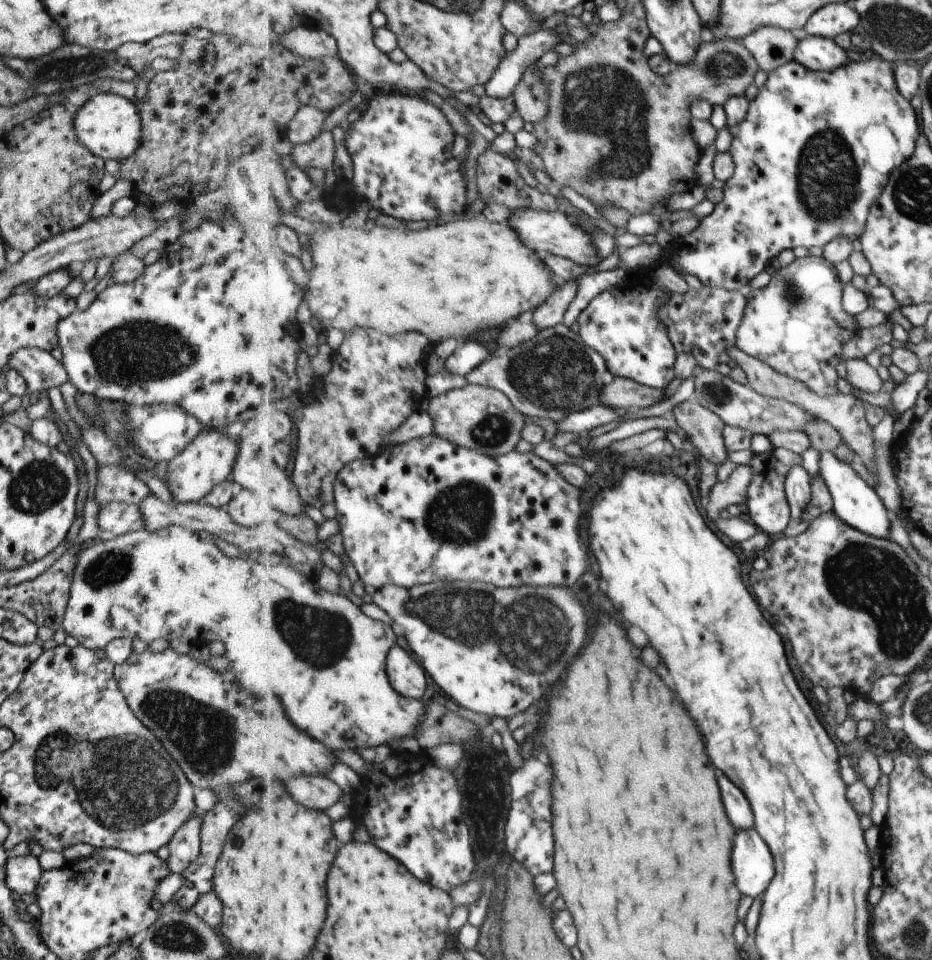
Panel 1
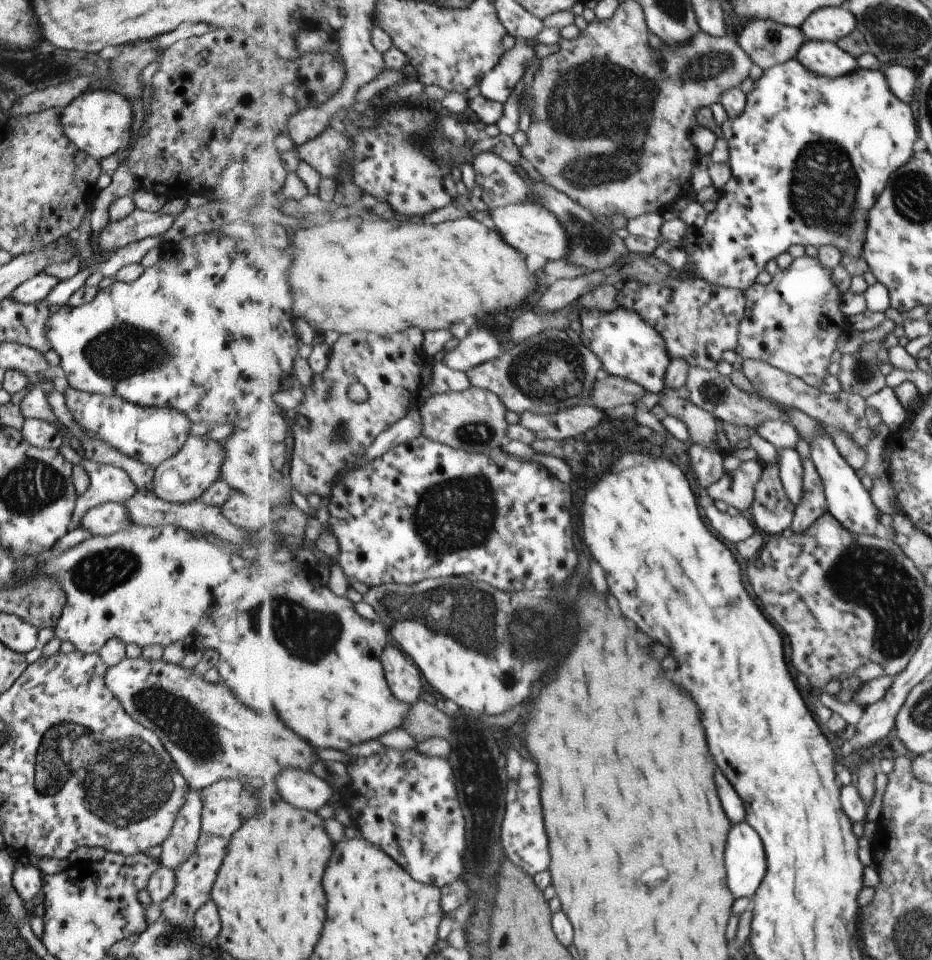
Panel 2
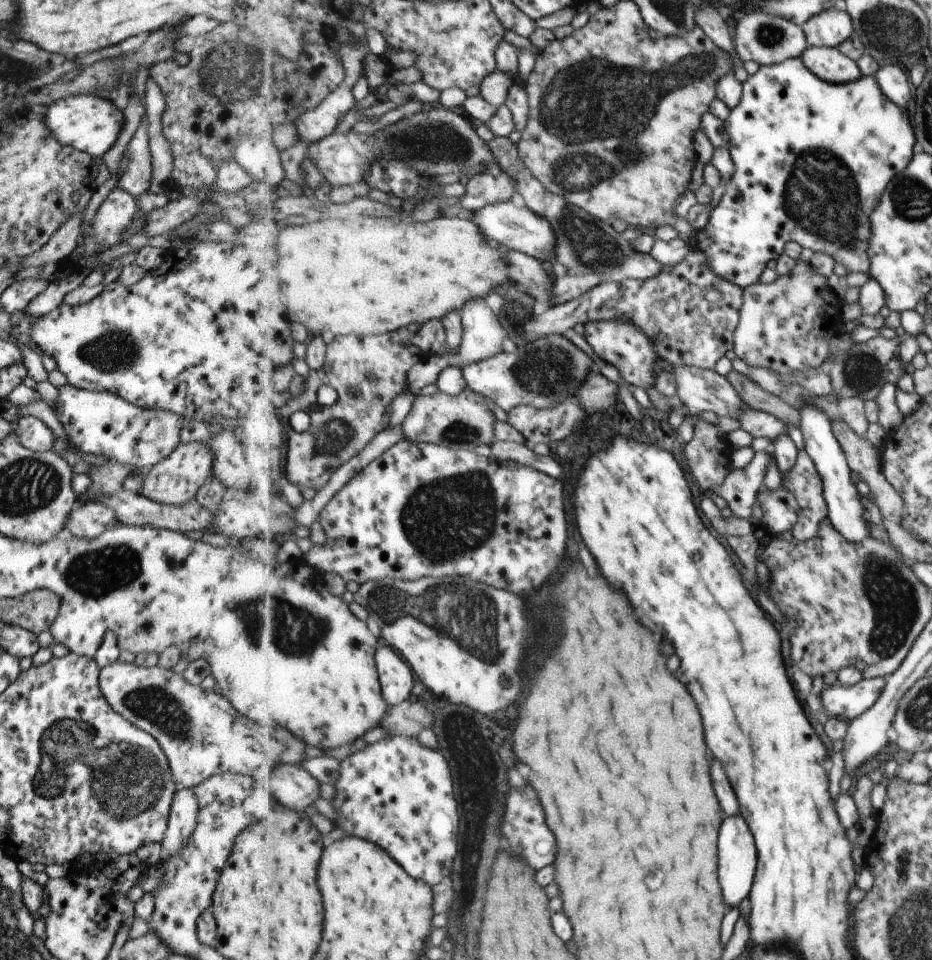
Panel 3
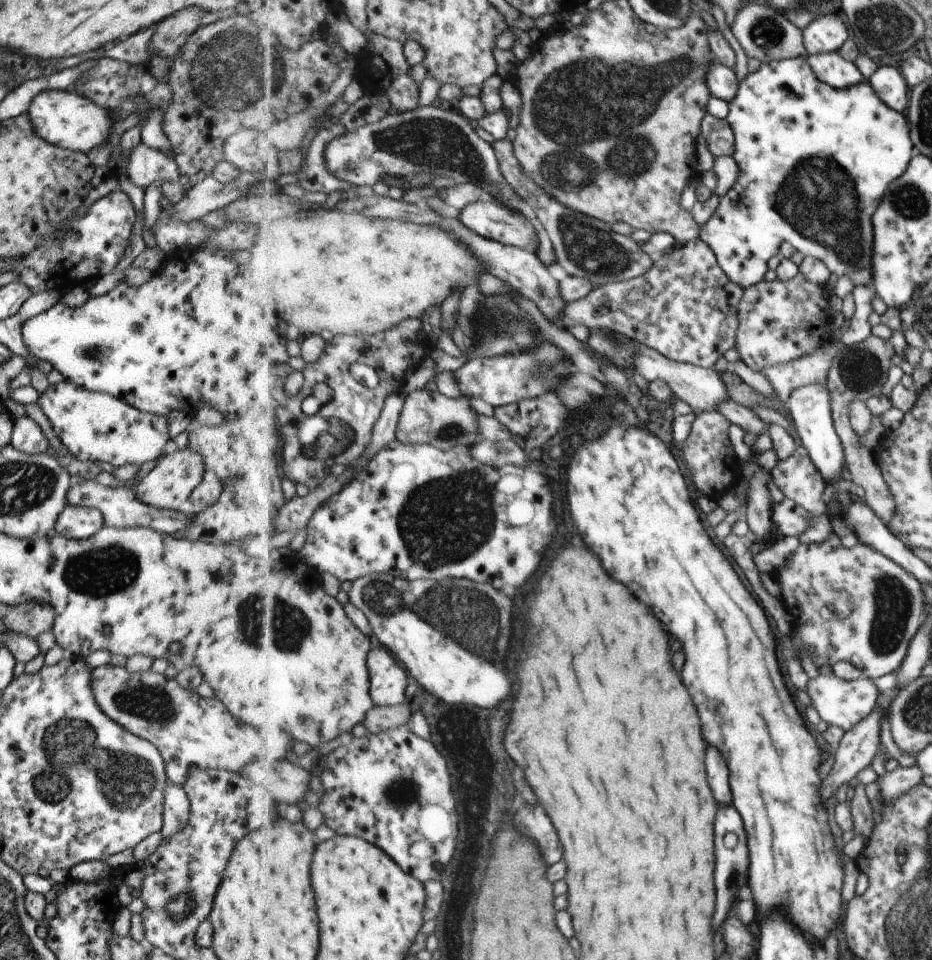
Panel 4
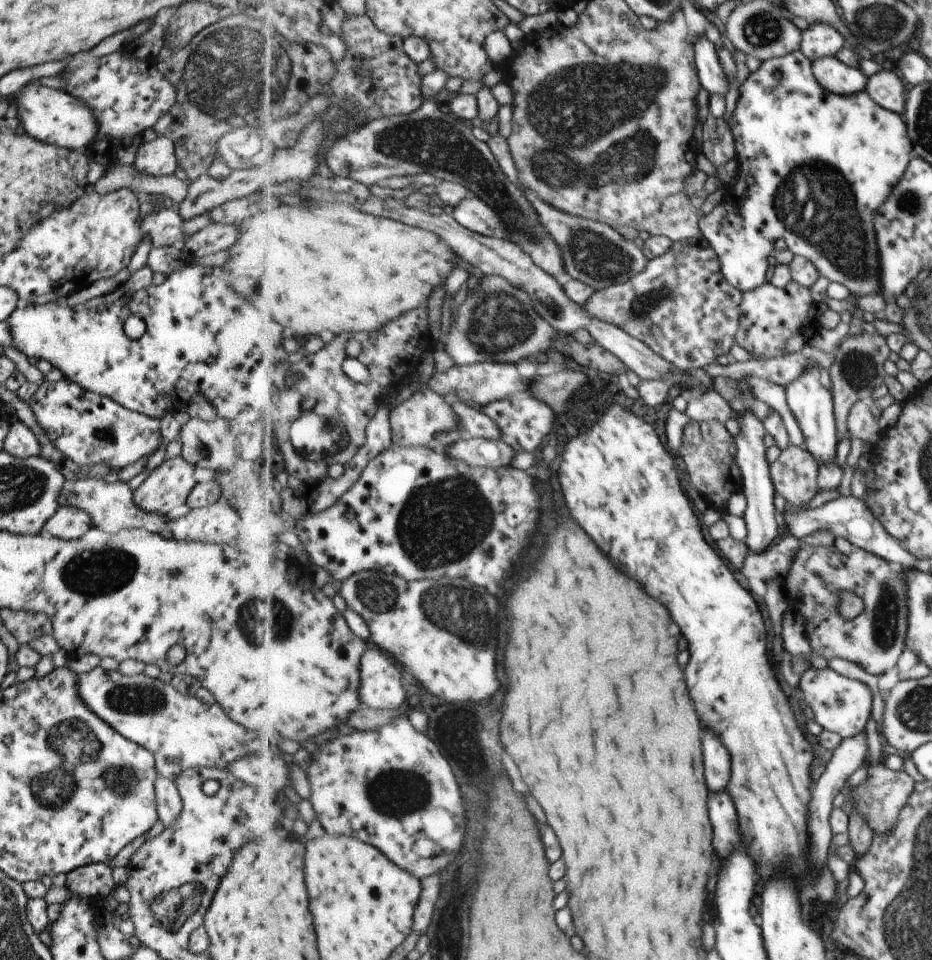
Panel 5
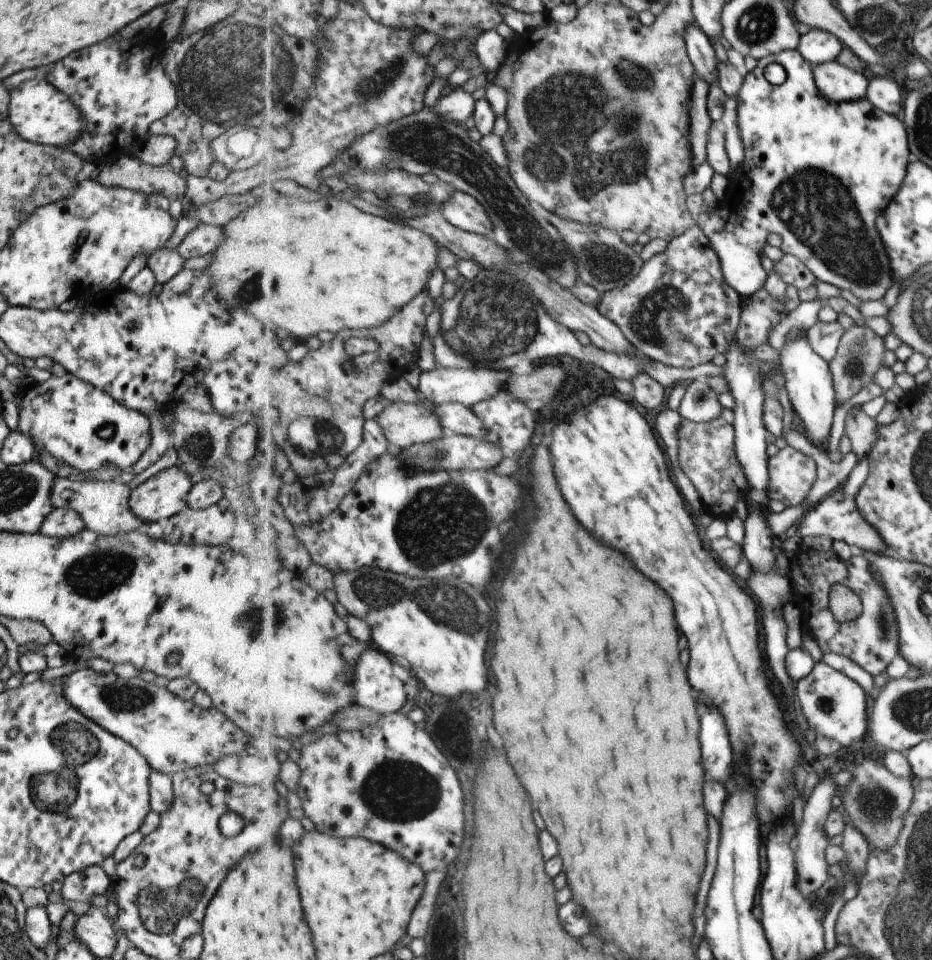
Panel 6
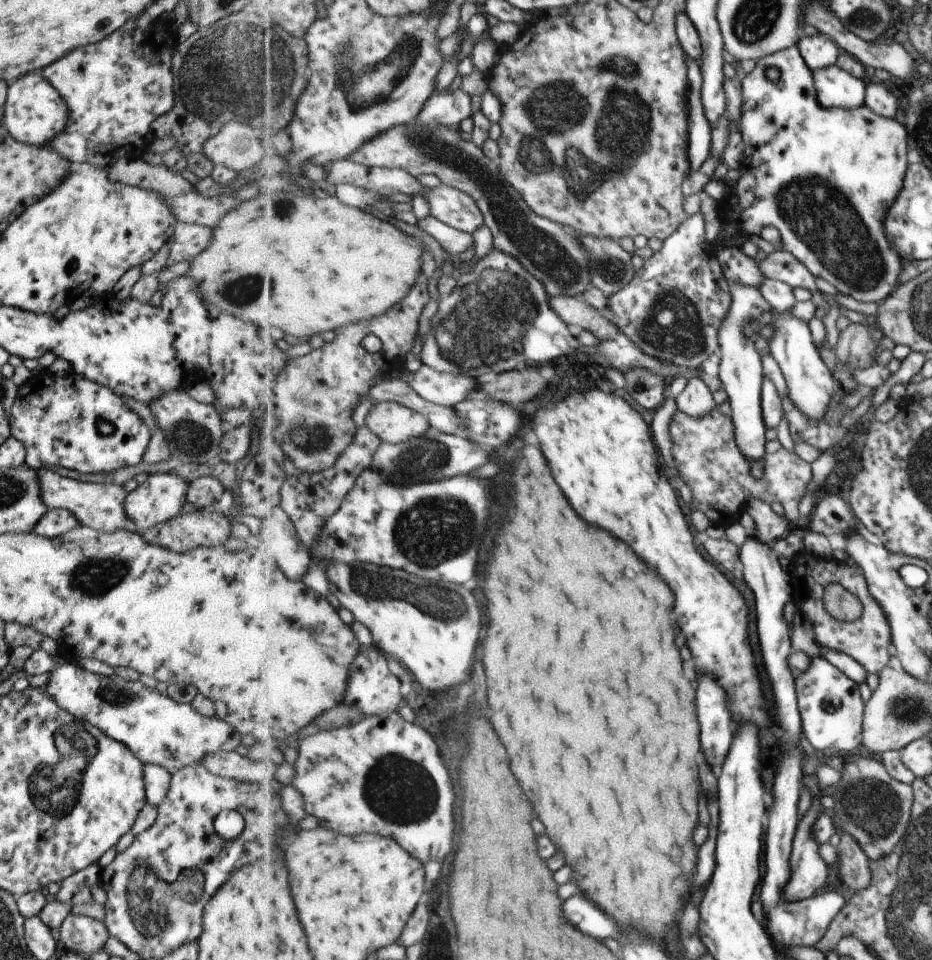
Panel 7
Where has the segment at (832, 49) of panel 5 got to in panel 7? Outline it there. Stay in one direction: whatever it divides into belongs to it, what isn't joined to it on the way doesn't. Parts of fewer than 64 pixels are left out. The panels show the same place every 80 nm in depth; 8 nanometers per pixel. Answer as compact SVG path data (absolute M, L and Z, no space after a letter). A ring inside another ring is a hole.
M821 31L805 35L797 44L812 71L835 65L842 52L840 46Z

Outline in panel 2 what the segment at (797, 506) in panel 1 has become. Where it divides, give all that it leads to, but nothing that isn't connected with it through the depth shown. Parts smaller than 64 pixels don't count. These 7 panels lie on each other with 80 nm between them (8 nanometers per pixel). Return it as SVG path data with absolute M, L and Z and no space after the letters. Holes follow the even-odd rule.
M781 448L778 450L778 465L777 470L781 476L787 496L797 505L803 500L803 461L799 452L793 448Z

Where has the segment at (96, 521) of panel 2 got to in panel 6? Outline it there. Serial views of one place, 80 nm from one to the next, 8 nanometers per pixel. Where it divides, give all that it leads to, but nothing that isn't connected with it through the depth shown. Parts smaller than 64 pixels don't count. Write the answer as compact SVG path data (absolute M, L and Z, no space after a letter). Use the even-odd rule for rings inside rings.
M56 508L43 519L38 532L46 537L66 539L83 529L84 522L74 510Z

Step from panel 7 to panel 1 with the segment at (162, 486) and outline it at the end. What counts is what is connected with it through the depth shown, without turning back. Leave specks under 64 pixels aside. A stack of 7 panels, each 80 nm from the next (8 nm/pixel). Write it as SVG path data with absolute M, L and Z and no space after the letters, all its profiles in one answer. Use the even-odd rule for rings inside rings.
M207 429L197 434L197 437L193 438L183 448L182 452L179 452L165 464L165 480L163 480L163 483L175 503L200 501L211 488L228 479L235 458L237 458L237 452L239 452L237 441L229 438L223 432Z

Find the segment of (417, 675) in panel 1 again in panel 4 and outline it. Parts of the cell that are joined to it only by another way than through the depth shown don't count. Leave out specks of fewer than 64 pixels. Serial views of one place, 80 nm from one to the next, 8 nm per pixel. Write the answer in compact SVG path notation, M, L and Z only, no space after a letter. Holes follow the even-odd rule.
M385 647L373 648L367 656L371 698L375 706L397 706L407 698L409 676L391 651Z

